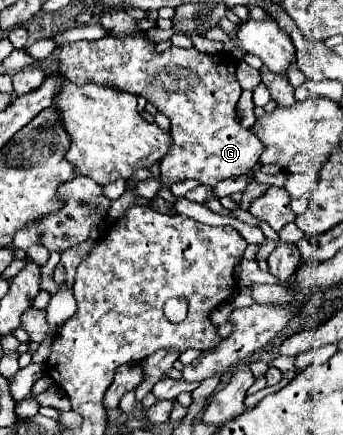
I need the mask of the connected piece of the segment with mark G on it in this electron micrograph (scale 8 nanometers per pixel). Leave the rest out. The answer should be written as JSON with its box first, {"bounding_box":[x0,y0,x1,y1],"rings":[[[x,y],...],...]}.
{"bounding_box":[58,32,264,186],"rings":[[[132,32],[128,36],[104,36],[100,40],[78,40],[68,42],[58,48],[58,72],[72,80],[74,84],[106,84],[116,86],[122,92],[144,96],[148,102],[156,106],[156,110],[170,118],[172,122],[172,144],[168,154],[160,162],[162,184],[172,186],[176,182],[194,178],[194,176],[244,176],[248,174],[260,158],[264,150],[260,140],[254,136],[250,128],[244,128],[236,120],[236,104],[242,94],[242,88],[236,80],[236,60],[232,54],[218,52],[218,54],[200,54],[198,50],[190,48],[176,48],[170,46],[164,52],[154,52],[154,42],[146,38],[146,32]]]}

